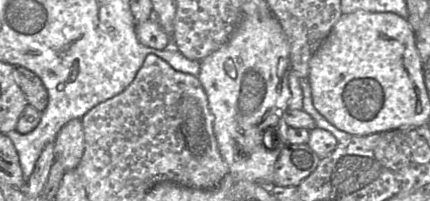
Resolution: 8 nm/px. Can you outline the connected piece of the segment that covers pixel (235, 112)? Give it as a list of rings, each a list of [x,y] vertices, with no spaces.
[[[244,16],[244,17],[243,17],[243,19],[242,19],[242,20],[241,20],[241,22],[240,22],[240,23],[239,23],[239,25],[238,25],[238,27],[237,27],[237,29],[236,29],[236,30],[235,30],[235,32],[234,32],[234,33],[233,33],[233,34],[232,34],[232,36],[231,36],[231,37],[230,37],[230,39],[229,39],[229,40],[228,40],[228,41],[227,41],[227,42],[226,42],[226,43],[225,43],[225,44],[224,44],[224,45],[223,45],[223,46],[222,46],[222,47],[220,47],[220,48],[219,48],[219,49],[218,49],[218,50],[216,50],[216,51],[214,51],[214,52],[213,52],[213,53],[211,53],[211,54],[210,54],[210,55],[208,55],[208,56],[207,56],[207,57],[205,57],[205,58],[204,58],[204,59],[202,59],[202,60],[201,60],[201,61],[200,61],[200,72],[199,72],[199,75],[198,75],[198,78],[199,78],[199,80],[200,80],[200,82],[201,82],[201,84],[202,84],[202,86],[203,86],[203,88],[204,88],[204,90],[205,90],[205,92],[206,92],[206,95],[207,95],[207,98],[208,98],[208,103],[209,103],[209,107],[210,107],[210,111],[211,111],[211,112],[212,112],[212,114],[213,114],[213,128],[214,128],[214,133],[215,133],[215,136],[216,136],[216,140],[217,140],[217,143],[218,143],[218,148],[219,148],[219,151],[220,151],[220,154],[221,154],[221,156],[222,156],[222,158],[223,158],[223,159],[224,159],[224,161],[225,161],[225,162],[226,162],[226,164],[227,164],[227,166],[228,166],[228,168],[229,168],[229,174],[232,174],[232,176],[233,176],[233,177],[234,177],[234,178],[235,178],[235,179],[236,179],[236,180],[246,180],[246,181],[250,181],[250,182],[255,182],[255,183],[260,183],[260,184],[266,184],[266,183],[267,183],[267,182],[269,182],[269,180],[270,180],[270,179],[271,179],[271,176],[272,176],[272,173],[273,173],[273,170],[274,170],[274,165],[275,165],[275,162],[276,162],[276,160],[277,160],[277,159],[278,159],[278,156],[279,156],[279,153],[280,153],[280,152],[281,152],[281,150],[282,150],[282,149],[279,149],[279,150],[274,150],[274,149],[275,149],[275,142],[273,142],[273,143],[272,143],[272,144],[270,144],[270,145],[269,145],[269,147],[266,147],[266,148],[267,148],[267,149],[265,149],[265,148],[263,148],[263,146],[265,146],[265,145],[264,145],[264,142],[262,142],[262,134],[263,134],[263,132],[264,132],[264,130],[265,130],[265,129],[266,129],[266,128],[268,128],[268,127],[270,127],[270,126],[272,126],[272,125],[275,125],[275,124],[276,124],[276,122],[279,122],[279,121],[280,121],[280,120],[282,120],[282,121],[284,121],[284,122],[285,122],[285,136],[286,136],[286,139],[287,139],[287,130],[288,130],[288,129],[289,129],[289,126],[288,126],[288,124],[287,124],[287,123],[286,123],[286,121],[285,121],[285,117],[286,117],[286,113],[287,113],[287,110],[288,110],[288,109],[289,109],[289,107],[288,107],[288,102],[289,102],[289,100],[290,100],[290,98],[291,98],[291,91],[290,91],[290,88],[289,88],[289,81],[288,81],[288,78],[289,78],[289,74],[290,74],[290,72],[291,72],[291,70],[292,70],[292,64],[291,64],[291,60],[290,60],[290,44],[289,44],[289,41],[288,41],[288,39],[287,39],[287,36],[286,36],[286,34],[285,34],[285,33],[284,33],[284,31],[283,31],[283,28],[282,28],[282,26],[281,26],[281,24],[280,24],[280,23],[279,23],[279,21],[278,21],[278,20],[277,20],[277,19],[276,19],[276,18],[275,18],[275,17],[274,17],[274,16],[270,16],[270,17],[251,17],[251,16]]]

